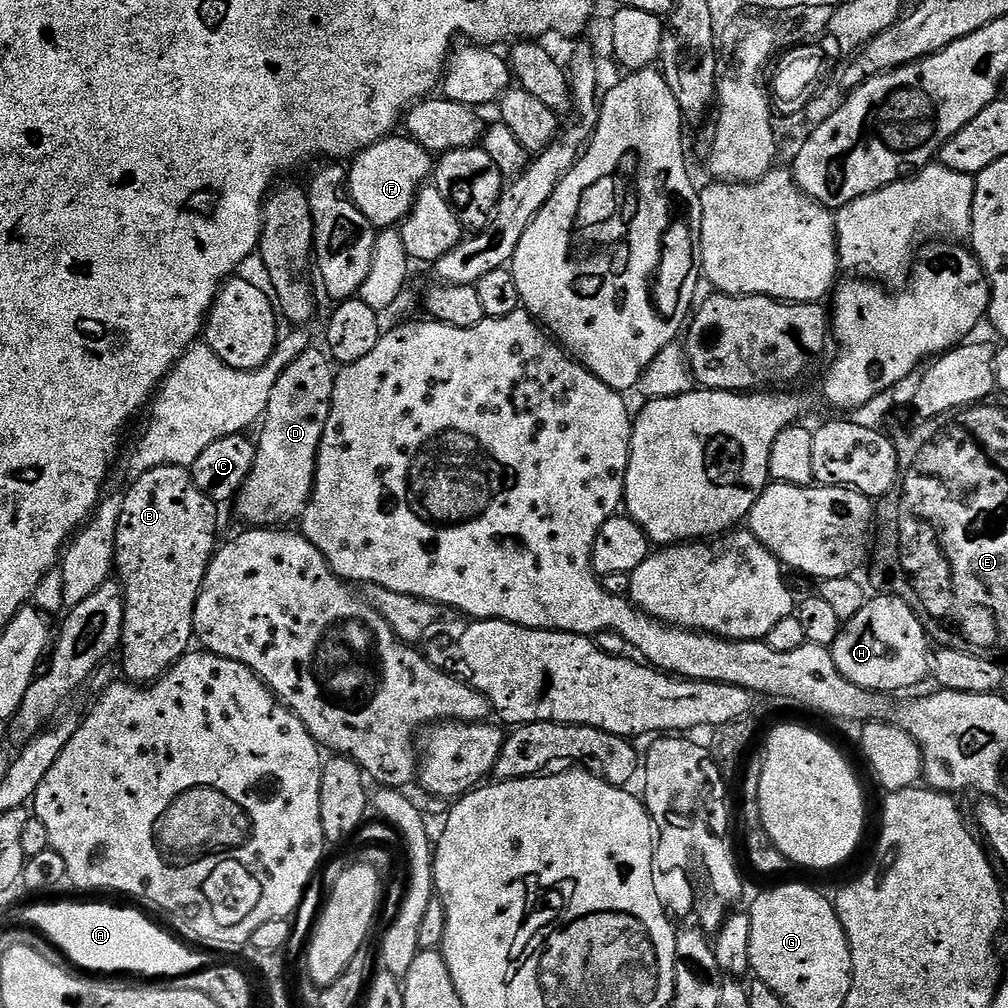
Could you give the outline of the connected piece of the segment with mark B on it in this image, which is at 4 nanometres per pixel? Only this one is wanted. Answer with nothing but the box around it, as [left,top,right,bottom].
[114,464,218,686]

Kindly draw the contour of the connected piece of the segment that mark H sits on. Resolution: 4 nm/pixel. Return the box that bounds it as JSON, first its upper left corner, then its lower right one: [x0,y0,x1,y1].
[831,595,933,694]

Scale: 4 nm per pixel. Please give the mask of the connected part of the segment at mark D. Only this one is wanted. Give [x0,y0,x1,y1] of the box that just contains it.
[234,346,336,526]

